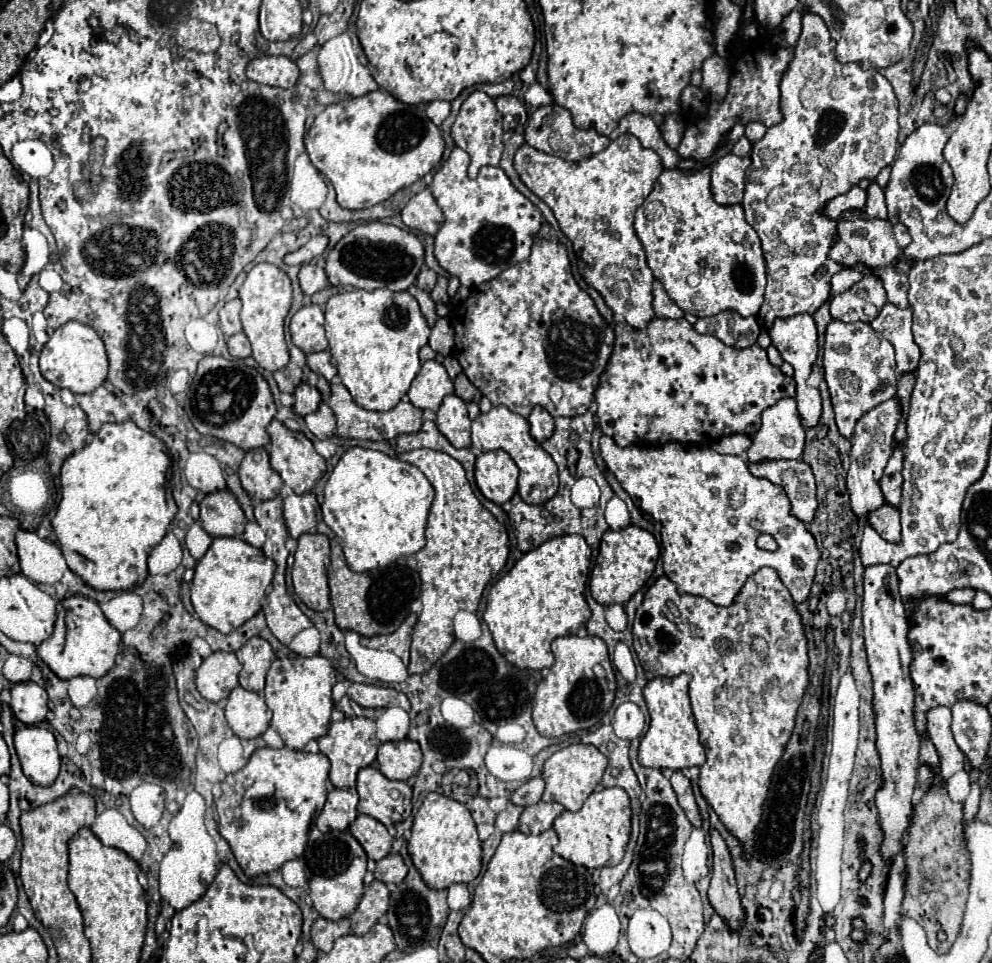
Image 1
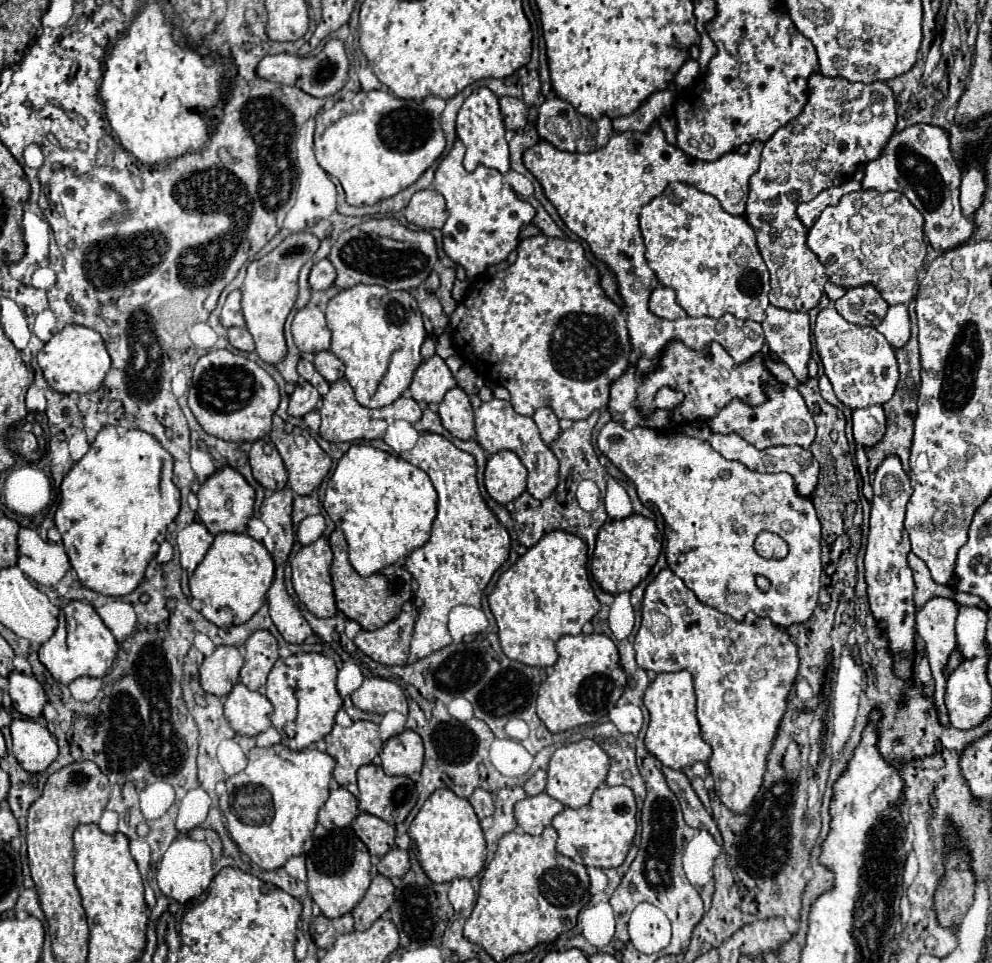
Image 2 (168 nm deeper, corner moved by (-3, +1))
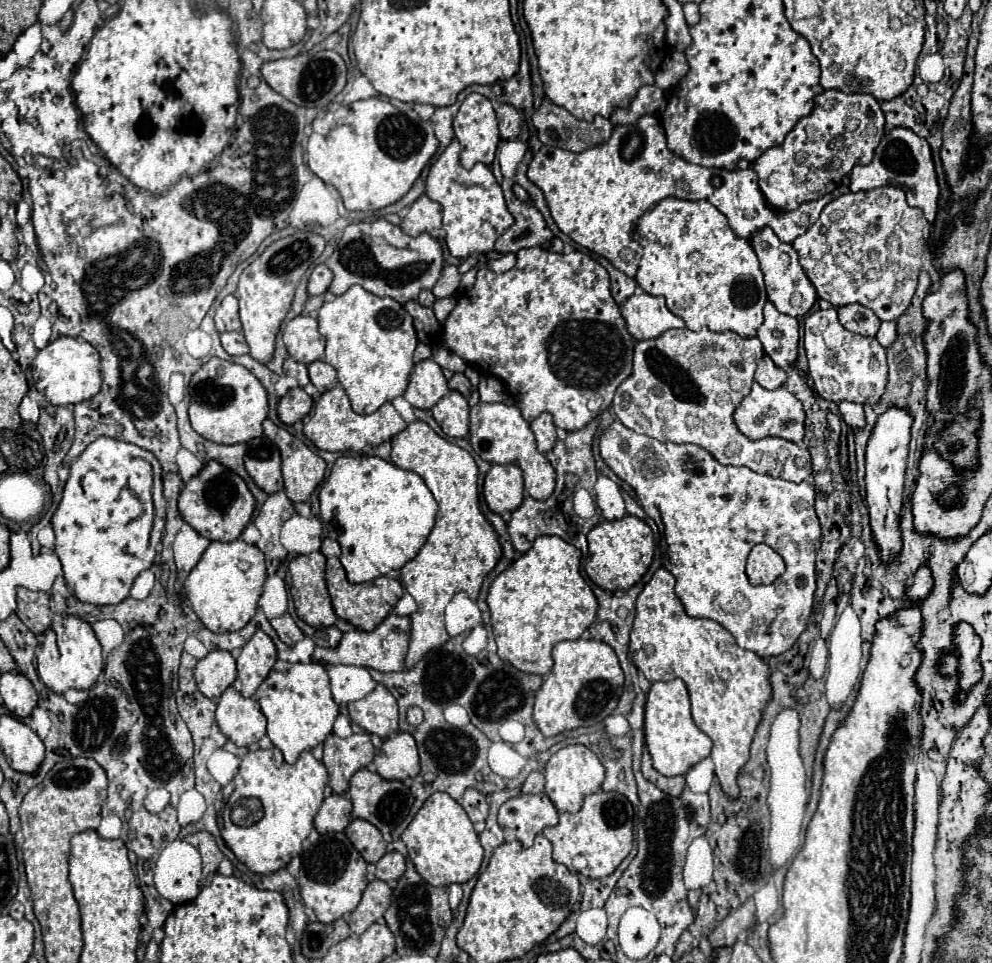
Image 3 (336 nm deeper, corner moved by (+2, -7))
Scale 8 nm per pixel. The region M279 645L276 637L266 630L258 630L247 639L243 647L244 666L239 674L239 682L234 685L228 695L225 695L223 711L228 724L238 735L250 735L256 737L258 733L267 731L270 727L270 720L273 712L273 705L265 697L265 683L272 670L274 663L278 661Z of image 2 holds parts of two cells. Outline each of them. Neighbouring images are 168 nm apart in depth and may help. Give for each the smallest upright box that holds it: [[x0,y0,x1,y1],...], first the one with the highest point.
[[239,630,280,691],[223,682,273,737]]

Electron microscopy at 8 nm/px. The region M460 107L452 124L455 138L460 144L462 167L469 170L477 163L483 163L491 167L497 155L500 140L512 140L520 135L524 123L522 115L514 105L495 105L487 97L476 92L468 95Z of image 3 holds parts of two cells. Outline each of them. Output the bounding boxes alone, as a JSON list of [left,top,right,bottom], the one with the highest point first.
[[452,92,500,170],[495,105,524,140]]

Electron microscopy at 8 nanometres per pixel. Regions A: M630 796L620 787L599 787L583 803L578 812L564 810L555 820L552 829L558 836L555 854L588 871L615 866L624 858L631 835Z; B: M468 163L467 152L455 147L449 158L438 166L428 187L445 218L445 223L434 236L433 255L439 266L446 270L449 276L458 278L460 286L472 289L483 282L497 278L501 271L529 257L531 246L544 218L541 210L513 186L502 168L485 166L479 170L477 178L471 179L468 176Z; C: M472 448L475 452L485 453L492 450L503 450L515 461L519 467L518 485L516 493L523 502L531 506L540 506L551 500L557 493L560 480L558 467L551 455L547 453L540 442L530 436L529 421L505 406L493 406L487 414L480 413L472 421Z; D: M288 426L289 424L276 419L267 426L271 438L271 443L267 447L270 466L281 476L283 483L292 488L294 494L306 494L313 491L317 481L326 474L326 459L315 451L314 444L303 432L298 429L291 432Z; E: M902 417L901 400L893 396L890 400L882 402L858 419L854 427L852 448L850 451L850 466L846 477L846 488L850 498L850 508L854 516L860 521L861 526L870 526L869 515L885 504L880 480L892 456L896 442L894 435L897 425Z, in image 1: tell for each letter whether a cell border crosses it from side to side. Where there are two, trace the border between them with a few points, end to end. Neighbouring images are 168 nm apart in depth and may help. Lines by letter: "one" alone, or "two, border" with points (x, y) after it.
A: one
B: one
C: one
D: one
E: one

